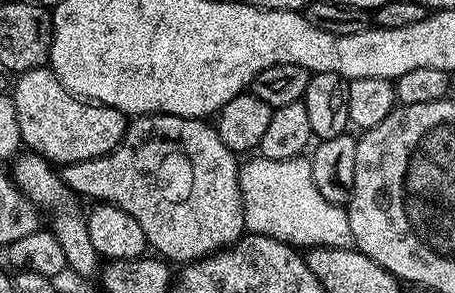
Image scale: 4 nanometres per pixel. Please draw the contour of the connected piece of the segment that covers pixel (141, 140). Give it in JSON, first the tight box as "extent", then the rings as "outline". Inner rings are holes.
{"extent":[59,115,245,263],"outline":[[[138,115],[125,128],[125,137],[120,147],[116,147],[109,155],[103,157],[95,157],[88,159],[82,163],[67,163],[60,168],[59,174],[62,181],[71,188],[78,197],[86,197],[91,195],[91,199],[102,201],[105,203],[116,203],[131,217],[135,217],[135,221],[139,221],[139,229],[143,229],[146,244],[150,248],[153,247],[158,256],[165,261],[174,261],[179,259],[181,263],[200,259],[241,238],[245,231],[245,218],[241,213],[241,193],[237,188],[237,173],[239,170],[238,156],[231,149],[227,149],[227,145],[223,145],[223,141],[217,135],[217,128],[212,122],[205,119],[188,119],[187,117],[179,117],[178,115]]]}

